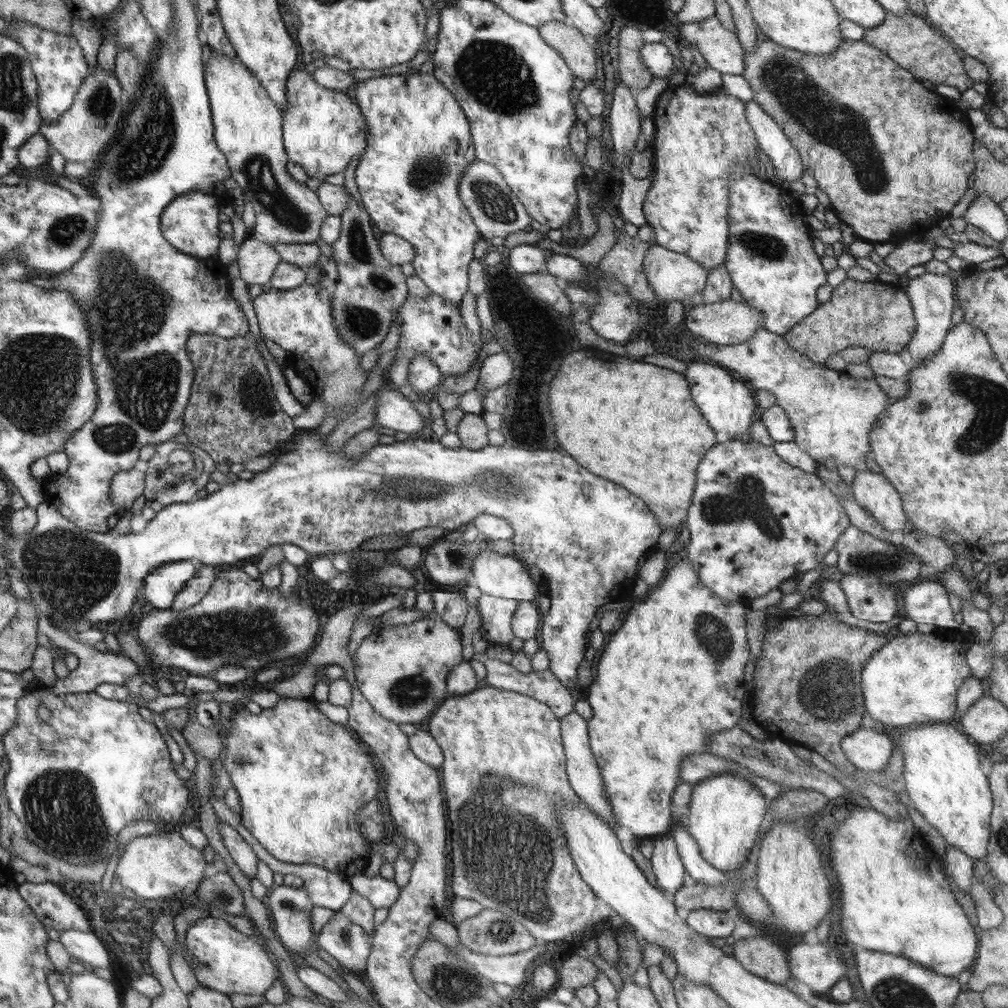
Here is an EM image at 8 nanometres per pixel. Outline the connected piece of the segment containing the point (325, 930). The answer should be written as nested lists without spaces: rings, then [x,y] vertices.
[[[336,911],[322,927],[317,944],[319,949],[334,956],[346,971],[355,974],[366,968],[370,939],[367,930],[352,922],[342,911]]]

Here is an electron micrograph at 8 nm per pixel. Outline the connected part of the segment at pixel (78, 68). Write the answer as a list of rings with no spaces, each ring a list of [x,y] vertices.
[[[22,19],[9,21],[9,24],[11,27],[2,33],[16,39],[30,54],[37,79],[38,111],[41,112],[42,125],[53,126],[73,106],[78,89],[91,73],[84,59],[84,50],[72,35],[58,34]]]

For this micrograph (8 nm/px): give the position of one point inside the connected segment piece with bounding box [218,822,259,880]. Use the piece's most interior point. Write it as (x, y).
(246, 859)

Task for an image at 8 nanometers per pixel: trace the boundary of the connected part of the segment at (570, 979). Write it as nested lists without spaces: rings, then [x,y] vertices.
[[[572,955],[562,962],[557,975],[559,976],[558,986],[574,990],[581,986],[590,986],[597,979],[599,969],[590,961],[590,958]]]

